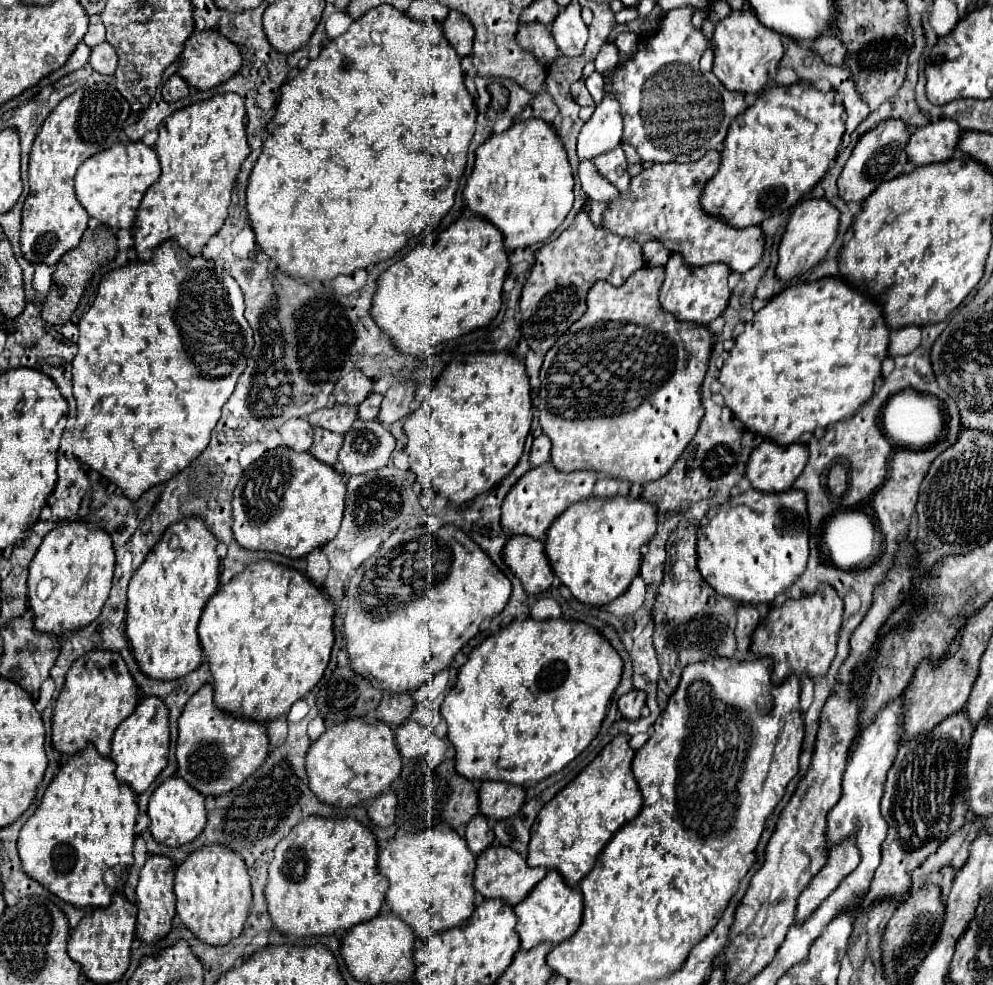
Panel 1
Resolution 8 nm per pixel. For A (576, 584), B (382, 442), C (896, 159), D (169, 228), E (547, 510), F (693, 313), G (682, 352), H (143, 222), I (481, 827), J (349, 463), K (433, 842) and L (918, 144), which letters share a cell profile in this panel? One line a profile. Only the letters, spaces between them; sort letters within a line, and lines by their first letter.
A
B J
C
D H
E
F
G
I
K
L

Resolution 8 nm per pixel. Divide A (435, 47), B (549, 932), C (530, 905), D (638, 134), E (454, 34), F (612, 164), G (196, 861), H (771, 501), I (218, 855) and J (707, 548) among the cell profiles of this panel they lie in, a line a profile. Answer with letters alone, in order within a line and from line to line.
A
B C
D
E
F
G I
H J

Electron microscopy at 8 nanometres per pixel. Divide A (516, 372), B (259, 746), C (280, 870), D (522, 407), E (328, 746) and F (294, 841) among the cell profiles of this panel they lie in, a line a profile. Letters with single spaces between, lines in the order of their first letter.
A D
B
C F
E

